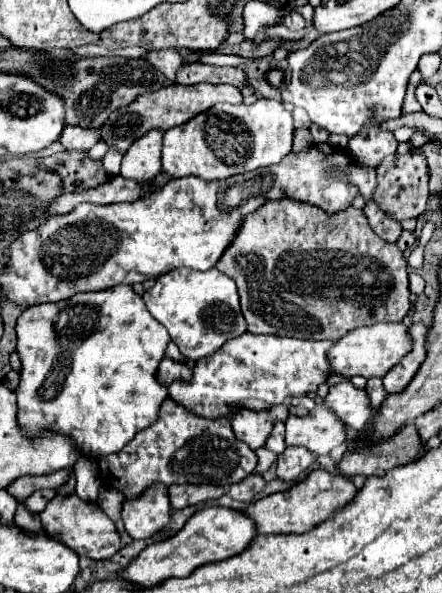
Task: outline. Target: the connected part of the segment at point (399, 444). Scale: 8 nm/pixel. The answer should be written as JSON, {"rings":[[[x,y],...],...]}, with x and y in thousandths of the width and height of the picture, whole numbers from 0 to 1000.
{"rings":[[[923,713],[887,740],[851,747],[851,750],[837,750],[837,754],[828,754],[828,750],[810,754],[810,747],[801,740],[787,740],[787,761],[778,764],[778,774],[765,784],[765,794],[778,798],[778,801],[787,801],[787,804],[796,804],[796,801],[824,801],[824,804],[851,801],[851,804],[869,804],[891,788],[910,788],[910,784],[937,781],[941,774],[955,771],[959,761],[964,761],[964,754],[955,750],[955,740],[950,740],[937,713]]]}

